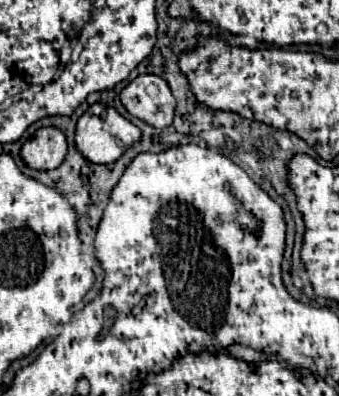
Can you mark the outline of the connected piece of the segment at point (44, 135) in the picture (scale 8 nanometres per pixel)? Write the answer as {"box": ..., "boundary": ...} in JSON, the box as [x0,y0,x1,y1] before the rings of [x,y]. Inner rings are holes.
{"box":[20,127,66,171],"boundary":[[[42,127],[28,139],[22,149],[20,157],[30,169],[50,171],[56,169],[66,155],[66,137],[62,131],[54,127]]]}

